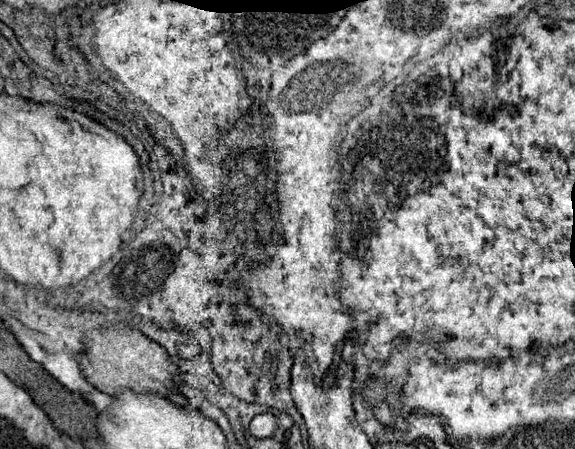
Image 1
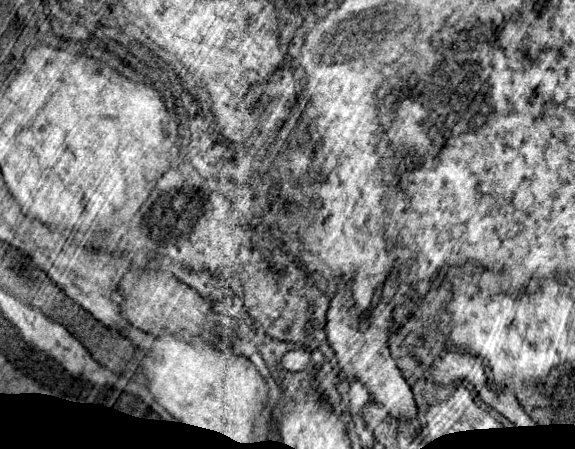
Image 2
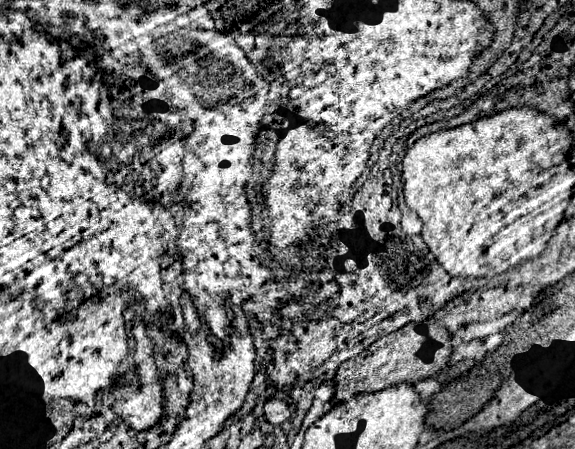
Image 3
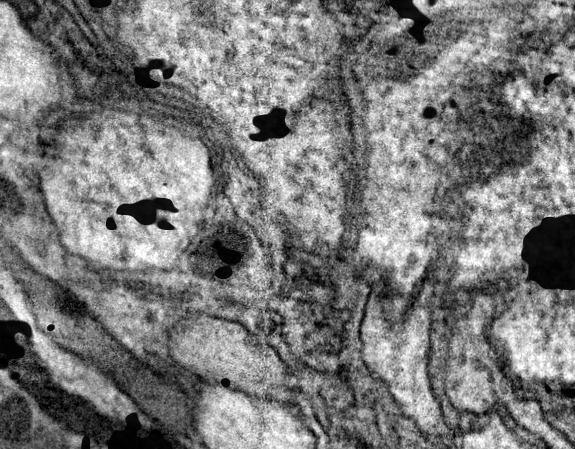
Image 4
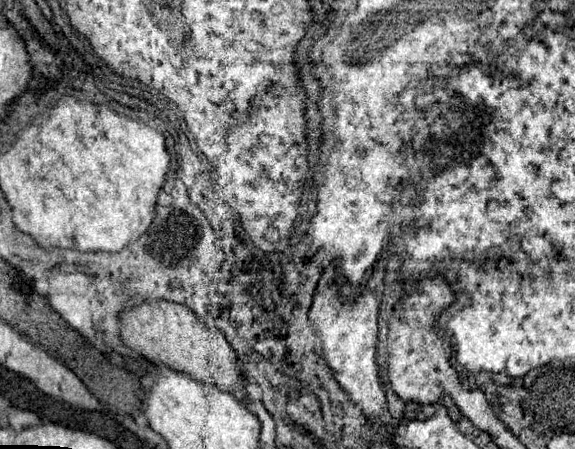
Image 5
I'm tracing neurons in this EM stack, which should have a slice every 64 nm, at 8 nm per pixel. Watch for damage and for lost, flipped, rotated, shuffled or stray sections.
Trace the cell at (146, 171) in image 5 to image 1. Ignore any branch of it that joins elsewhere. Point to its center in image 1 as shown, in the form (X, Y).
(54, 191)

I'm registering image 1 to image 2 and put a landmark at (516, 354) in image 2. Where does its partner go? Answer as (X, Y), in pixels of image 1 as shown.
(476, 412)

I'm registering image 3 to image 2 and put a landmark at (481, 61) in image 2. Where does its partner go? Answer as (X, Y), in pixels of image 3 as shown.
(108, 97)

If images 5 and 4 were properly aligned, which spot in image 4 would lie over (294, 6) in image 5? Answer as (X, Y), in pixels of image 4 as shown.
(336, 20)

